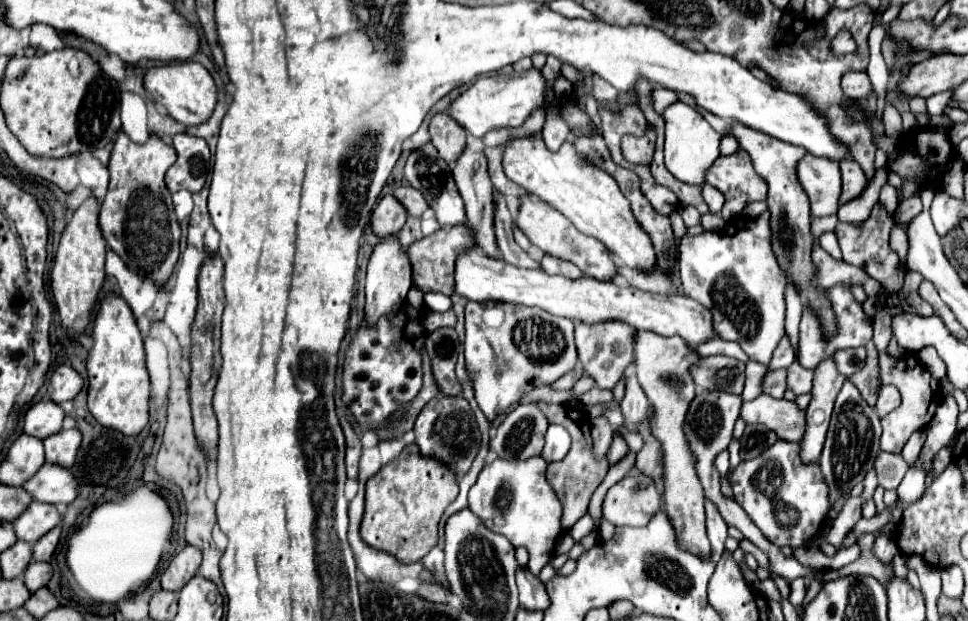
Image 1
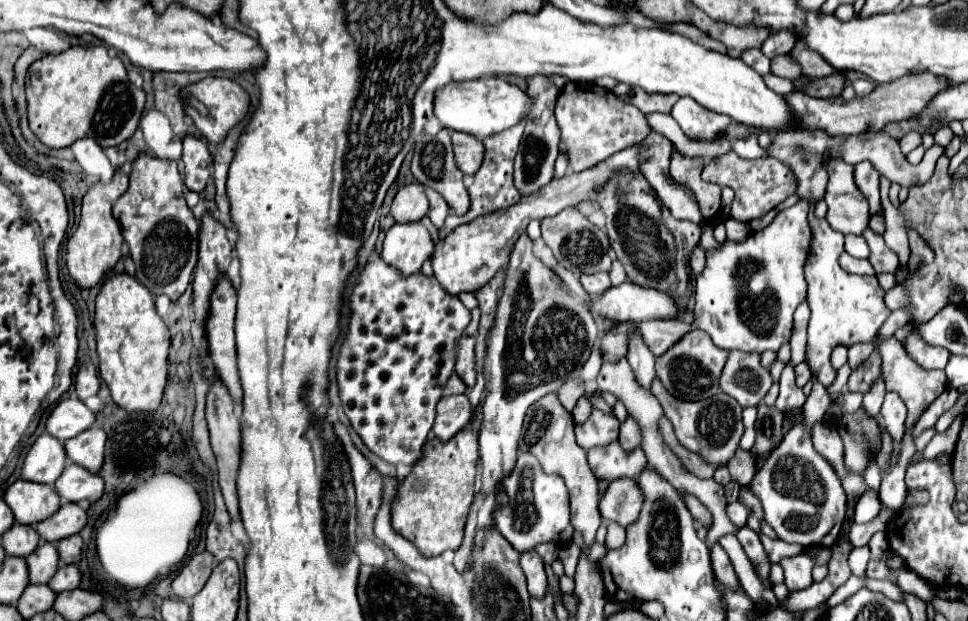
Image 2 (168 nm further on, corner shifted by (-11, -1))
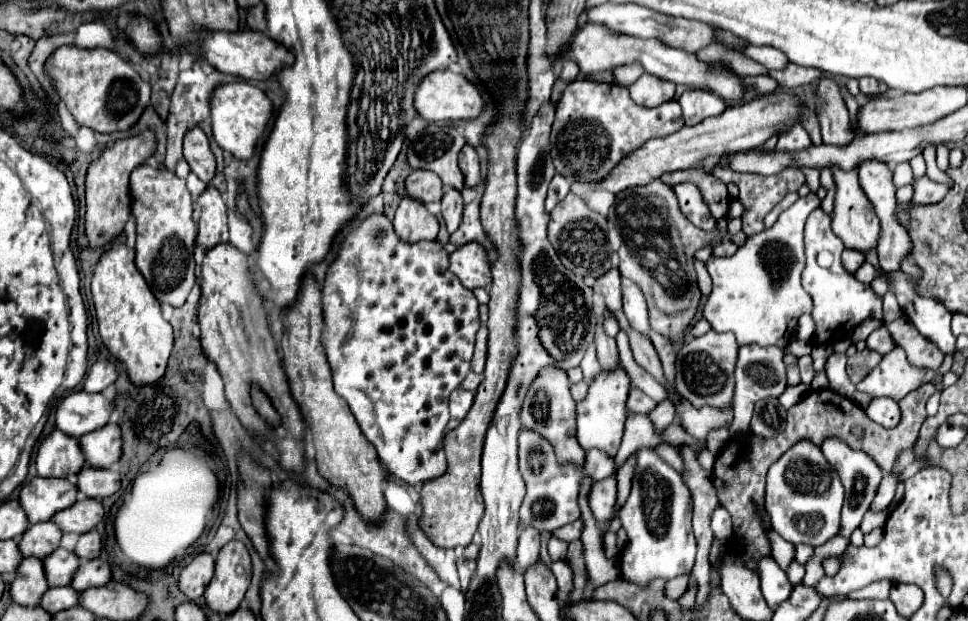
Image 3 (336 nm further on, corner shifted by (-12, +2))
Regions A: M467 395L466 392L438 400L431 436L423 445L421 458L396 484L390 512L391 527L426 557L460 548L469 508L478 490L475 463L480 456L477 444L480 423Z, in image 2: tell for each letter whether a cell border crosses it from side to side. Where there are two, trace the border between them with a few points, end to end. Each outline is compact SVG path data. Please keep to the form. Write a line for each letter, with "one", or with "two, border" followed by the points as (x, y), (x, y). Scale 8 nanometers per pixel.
A: two, border (475, 416), (465, 430), (462, 430), (447, 442), (442, 442), (437, 437), (431, 436)

